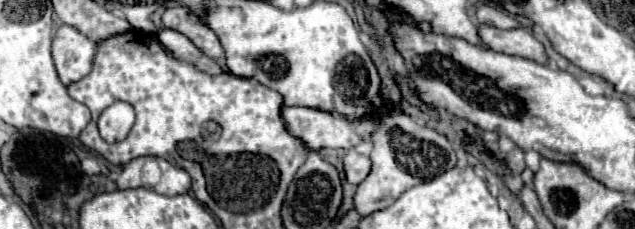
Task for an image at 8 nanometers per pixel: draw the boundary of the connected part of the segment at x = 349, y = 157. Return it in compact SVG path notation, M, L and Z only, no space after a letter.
M350 150L344 156L344 172L350 184L360 184L370 174L370 158L358 154L356 150Z

